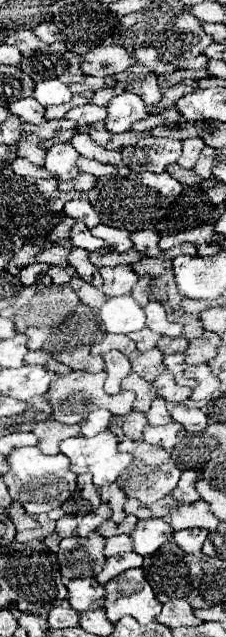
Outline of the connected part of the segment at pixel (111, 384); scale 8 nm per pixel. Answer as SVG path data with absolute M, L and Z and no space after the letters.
M109 351L103 355L103 361L105 361L105 373L107 373L105 393L115 395L121 391L121 379L125 379L131 371L129 357L123 355L121 351Z

